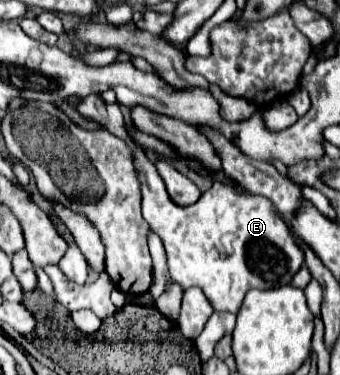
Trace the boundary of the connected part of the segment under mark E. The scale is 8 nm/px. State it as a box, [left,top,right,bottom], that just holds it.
[76,93,304,315]

